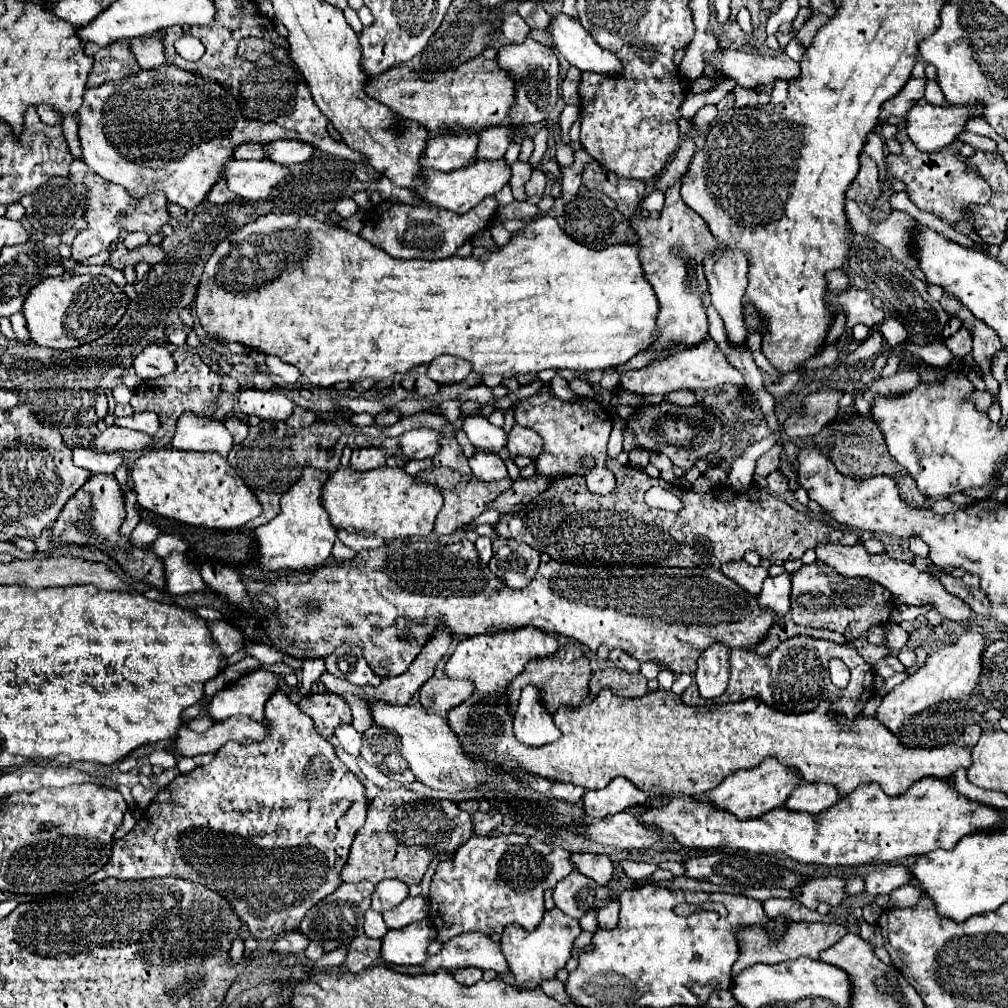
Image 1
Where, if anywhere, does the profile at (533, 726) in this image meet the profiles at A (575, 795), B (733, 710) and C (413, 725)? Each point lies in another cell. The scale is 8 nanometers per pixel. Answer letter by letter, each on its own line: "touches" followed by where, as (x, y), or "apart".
A: apart
B: touches (536, 745)
C: apart

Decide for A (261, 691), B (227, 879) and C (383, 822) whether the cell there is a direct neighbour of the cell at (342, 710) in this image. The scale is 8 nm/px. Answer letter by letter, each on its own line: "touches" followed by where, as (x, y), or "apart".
A: apart
B: touches (313, 724)
C: apart

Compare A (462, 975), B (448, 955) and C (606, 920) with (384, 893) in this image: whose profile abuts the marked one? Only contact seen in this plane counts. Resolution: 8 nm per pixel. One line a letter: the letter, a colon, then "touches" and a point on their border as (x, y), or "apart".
A: apart
B: apart
C: apart

